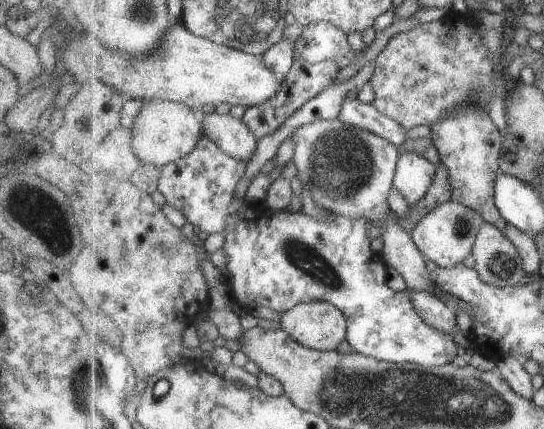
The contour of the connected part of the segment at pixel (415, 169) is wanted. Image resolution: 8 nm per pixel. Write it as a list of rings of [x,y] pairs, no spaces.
[[[404,152],[404,154],[399,157],[393,187],[404,196],[408,204],[416,205],[428,195],[436,174],[437,166],[434,166],[430,160],[426,160],[424,156],[420,156],[420,154],[416,154],[416,152]]]

